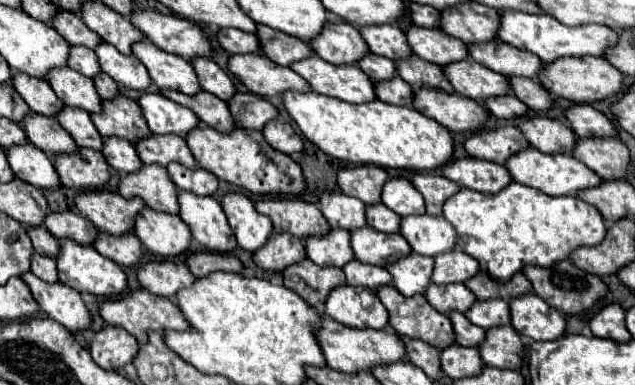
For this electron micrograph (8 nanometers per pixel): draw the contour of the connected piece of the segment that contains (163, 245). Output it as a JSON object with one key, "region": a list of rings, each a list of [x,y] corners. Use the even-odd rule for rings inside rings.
{"region":[[[143,208],[135,218],[135,236],[149,252],[163,258],[185,256],[191,250],[191,230],[179,216]]]}

